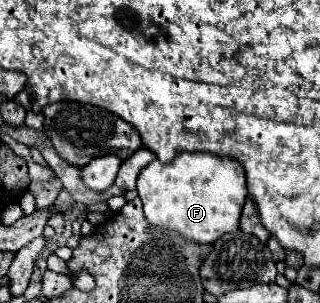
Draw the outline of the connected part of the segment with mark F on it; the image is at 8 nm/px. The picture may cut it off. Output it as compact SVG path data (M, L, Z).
M183 152L171 164L153 160L137 180L145 218L151 226L169 228L197 244L213 244L227 232L237 232L241 208L247 198L245 172L231 158L217 158L205 152Z

